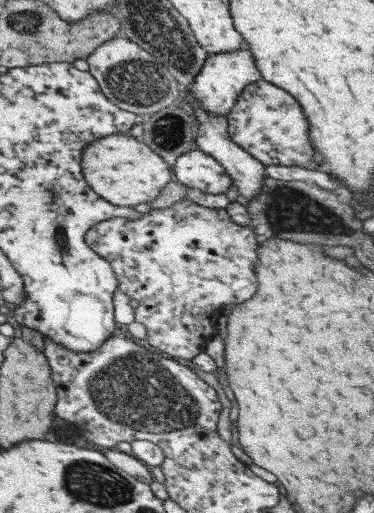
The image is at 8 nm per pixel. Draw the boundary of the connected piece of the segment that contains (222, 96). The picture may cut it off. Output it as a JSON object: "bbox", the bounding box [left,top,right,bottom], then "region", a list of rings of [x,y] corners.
{"bbox":[194,44,263,118],"region":[[[246,44],[244,50],[232,51],[232,53],[226,51],[226,53],[212,55],[208,62],[206,62],[202,73],[196,78],[194,90],[198,97],[200,97],[202,107],[208,113],[212,113],[216,117],[230,118],[234,107],[237,107],[237,103],[244,94],[244,91],[252,83],[256,83],[262,78],[263,73],[258,67],[254,51]]]}

